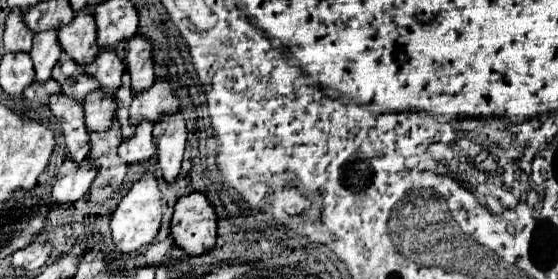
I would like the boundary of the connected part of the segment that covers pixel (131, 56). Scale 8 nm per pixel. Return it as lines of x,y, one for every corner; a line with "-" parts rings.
135,34
133,38
119,42
117,52
119,52
119,56
123,56
123,60
127,64
127,70
131,74
131,82
133,82
133,92
143,92
143,90
151,88
151,84
155,82
151,40
147,40
141,34

